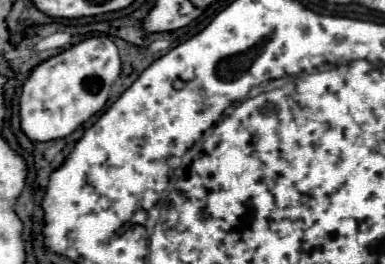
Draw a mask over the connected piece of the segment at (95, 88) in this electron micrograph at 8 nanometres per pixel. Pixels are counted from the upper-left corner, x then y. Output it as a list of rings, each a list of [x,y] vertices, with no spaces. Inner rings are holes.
[[[88,37],[70,49],[38,63],[22,85],[20,95],[20,129],[30,141],[44,143],[60,139],[78,129],[106,101],[112,83],[120,75],[120,57],[116,45],[108,37]]]

